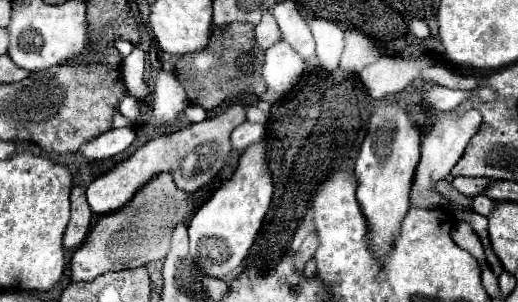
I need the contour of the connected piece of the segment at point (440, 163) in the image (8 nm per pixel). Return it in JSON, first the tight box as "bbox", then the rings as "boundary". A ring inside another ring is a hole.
{"bbox":[412,109,482,207],"boundary":[[[472,109],[466,111],[464,115],[452,115],[452,113],[442,113],[430,127],[430,131],[422,139],[422,159],[416,169],[416,179],[414,179],[414,193],[412,193],[412,205],[422,205],[422,207],[438,207],[442,205],[442,195],[434,189],[434,181],[444,179],[452,167],[458,163],[458,159],[464,155],[470,139],[478,133],[482,125],[482,115]]]}

